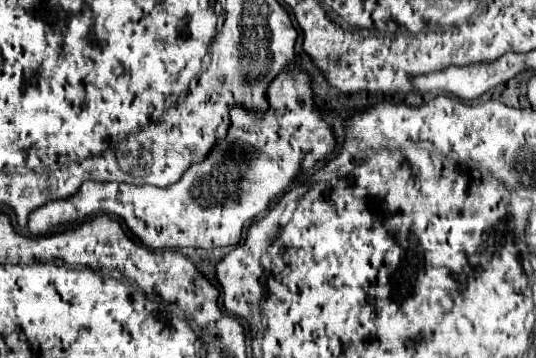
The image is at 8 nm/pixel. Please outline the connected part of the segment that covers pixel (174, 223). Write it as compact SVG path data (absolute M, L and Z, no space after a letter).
M289 63L275 81L267 87L267 111L261 115L259 111L245 109L243 105L235 105L231 109L231 125L227 135L215 143L209 155L203 161L193 163L183 177L169 187L153 187L153 185L127 185L127 183L99 183L85 181L79 191L67 199L55 199L35 209L29 215L29 231L33 235L45 233L57 225L77 221L89 215L119 215L125 219L127 227L143 241L143 245L151 249L170 249L177 251L183 248L213 249L217 247L235 247L239 245L243 227L263 215L269 209L271 201L285 193L285 189L297 179L301 171L313 169L321 159L325 159L335 149L333 129L325 123L321 109L315 105L315 93L311 87L311 75L303 69L301 63Z

